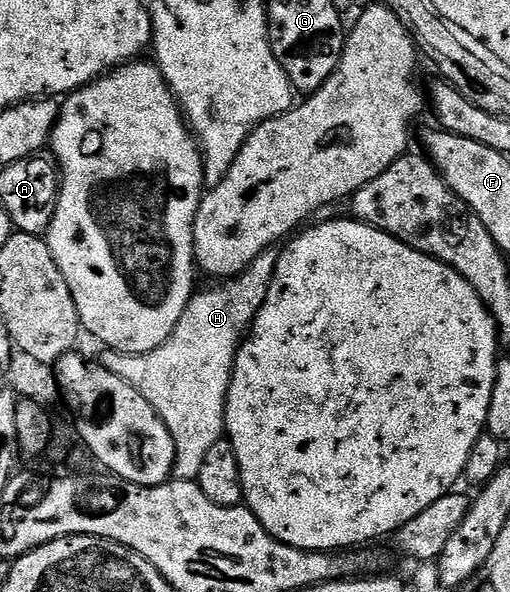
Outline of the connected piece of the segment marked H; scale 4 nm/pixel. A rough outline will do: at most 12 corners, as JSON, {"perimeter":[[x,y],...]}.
{"perimeter":[[278,255],[199,288],[159,349],[101,350],[168,427],[173,476],[223,440]]}

